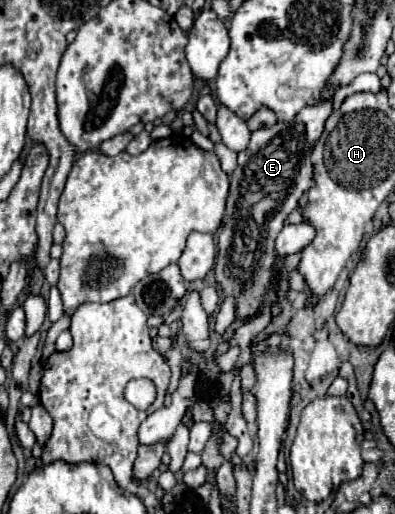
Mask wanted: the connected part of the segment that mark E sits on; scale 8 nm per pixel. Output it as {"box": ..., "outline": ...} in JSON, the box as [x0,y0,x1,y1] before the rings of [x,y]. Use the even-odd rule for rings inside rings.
{"box":[215,100,331,320],"outline":[[[319,100],[303,108],[289,124],[275,124],[273,128],[253,132],[247,150],[239,152],[237,168],[231,174],[225,224],[217,244],[215,280],[227,296],[237,298],[237,316],[241,320],[253,318],[265,302],[267,288],[273,280],[273,240],[289,212],[297,208],[301,194],[313,186],[311,152],[331,112],[331,100]]]}

